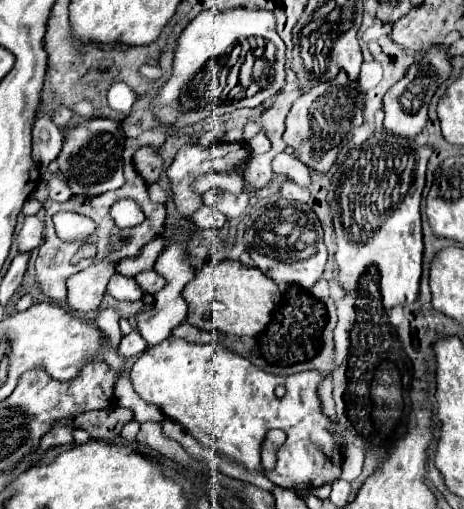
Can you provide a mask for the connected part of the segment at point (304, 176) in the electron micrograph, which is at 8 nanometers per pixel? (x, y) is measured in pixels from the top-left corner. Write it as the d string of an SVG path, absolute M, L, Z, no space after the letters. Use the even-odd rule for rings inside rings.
M278 154L272 161L272 169L276 174L282 174L286 176L288 180L304 186L304 188L310 188L312 180L310 180L310 174L314 174L314 170L310 170L306 164L302 164L300 160L296 160L296 156L290 156L290 154Z

